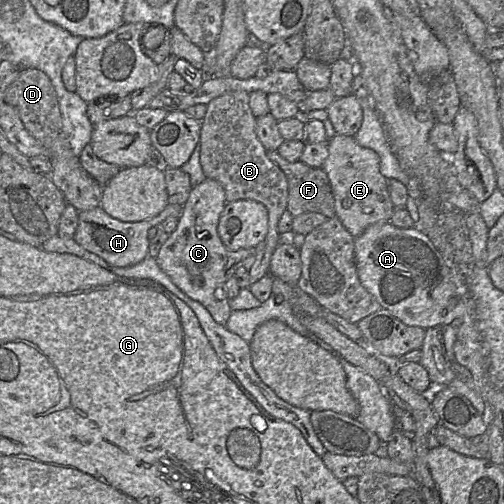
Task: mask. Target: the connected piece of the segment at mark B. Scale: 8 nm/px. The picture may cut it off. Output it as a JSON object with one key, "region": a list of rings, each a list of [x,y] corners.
{"region":[[[233,91],[213,99],[208,105],[201,124],[200,133],[200,163],[207,179],[218,181],[224,191],[227,203],[237,200],[254,200],[262,203],[268,211],[268,233],[263,241],[255,248],[255,262],[249,270],[250,285],[270,274],[270,260],[276,247],[280,244],[278,232],[279,220],[287,209],[288,180],[285,173],[267,158],[267,150],[259,141],[256,134],[256,117],[249,106],[249,93]]]}

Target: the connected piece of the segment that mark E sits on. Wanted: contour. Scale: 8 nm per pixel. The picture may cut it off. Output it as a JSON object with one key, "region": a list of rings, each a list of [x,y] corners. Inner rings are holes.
{"region":[[[337,134],[328,141],[328,157],[322,169],[331,184],[336,216],[353,237],[358,237],[373,224],[389,222],[395,207],[389,195],[387,179],[380,172],[380,158],[375,151],[359,145],[355,137]]]}

